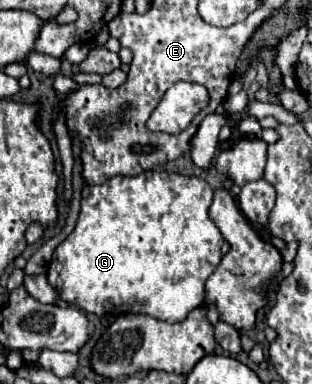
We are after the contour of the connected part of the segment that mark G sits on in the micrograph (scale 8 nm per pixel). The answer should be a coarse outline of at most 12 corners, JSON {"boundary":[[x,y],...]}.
{"boundary":[[83,189],[47,273],[63,301],[169,323],[203,305],[213,189]]}

